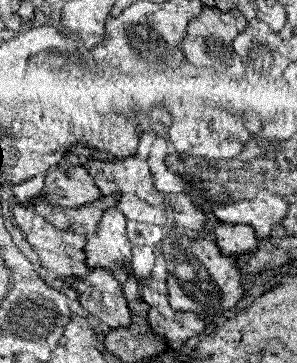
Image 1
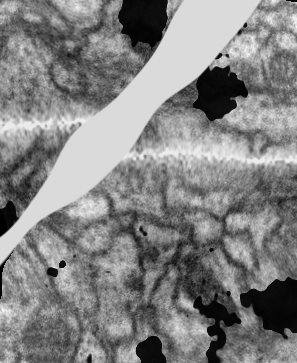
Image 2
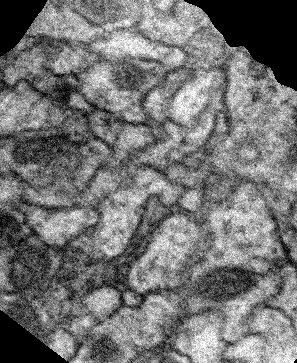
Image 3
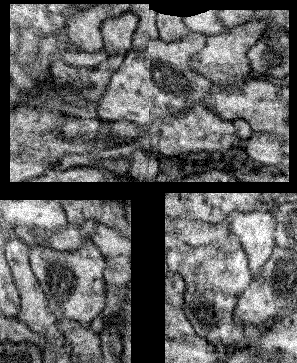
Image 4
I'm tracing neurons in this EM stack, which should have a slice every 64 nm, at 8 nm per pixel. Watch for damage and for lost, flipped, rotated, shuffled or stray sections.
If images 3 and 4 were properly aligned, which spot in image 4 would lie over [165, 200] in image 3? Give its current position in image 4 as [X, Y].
[153, 169]

